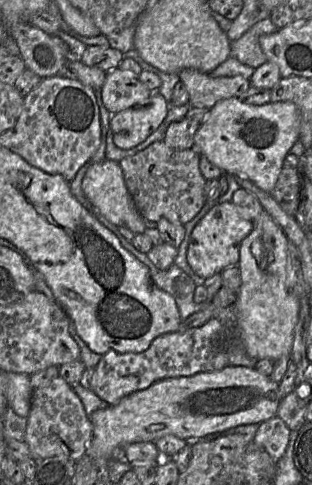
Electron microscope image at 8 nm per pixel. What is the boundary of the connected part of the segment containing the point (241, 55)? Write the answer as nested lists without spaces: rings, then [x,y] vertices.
[[[268,17],[259,21],[246,31],[239,39],[231,41],[231,57],[242,64],[258,68],[268,61],[260,45],[260,37],[272,34],[278,30],[277,26]]]

